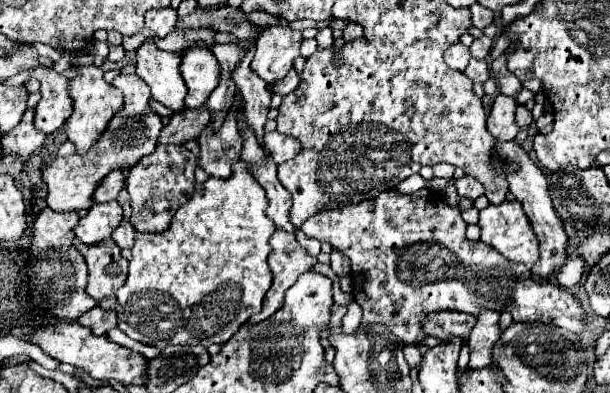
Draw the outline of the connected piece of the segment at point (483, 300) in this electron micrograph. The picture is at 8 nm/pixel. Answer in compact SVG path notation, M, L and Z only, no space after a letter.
M427 188L412 195L404 195L390 189L358 205L316 213L300 227L308 237L330 243L334 249L338 249L352 261L354 299L364 311L360 323L362 329L372 323L386 325L404 345L408 345L418 343L426 337L424 323L430 313L464 311L470 315L478 315L482 309L508 311L512 313L514 321L520 323L554 323L572 333L582 333L586 329L588 321L584 317L584 307L572 293L568 293L560 285L552 285L550 281L536 283L532 279L532 273L528 273L524 265L508 261L504 255L496 253L496 249L482 241L468 241L466 223L460 215L460 209L452 209L444 203L442 207L438 207L436 200L436 195Z

